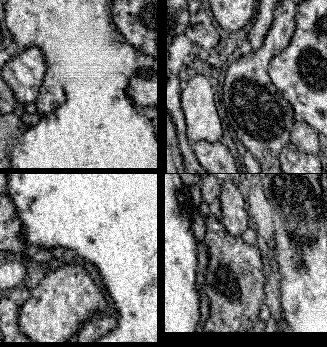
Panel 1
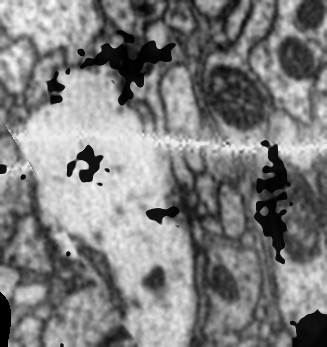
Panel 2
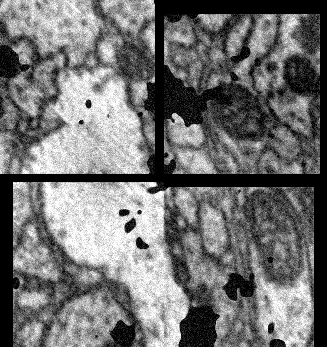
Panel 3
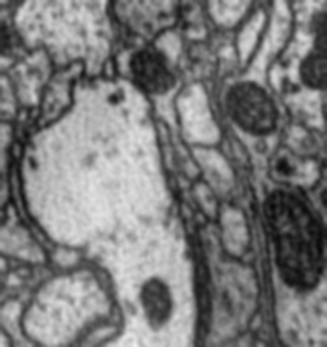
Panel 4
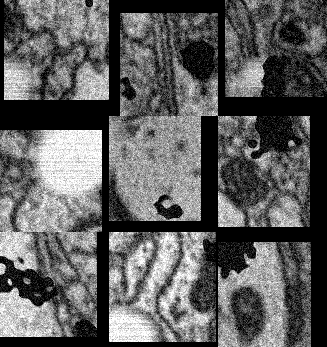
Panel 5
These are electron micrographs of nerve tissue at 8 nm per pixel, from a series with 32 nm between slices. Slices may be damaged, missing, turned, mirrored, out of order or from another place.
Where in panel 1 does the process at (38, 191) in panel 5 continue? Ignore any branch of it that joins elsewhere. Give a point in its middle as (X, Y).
(65, 300)

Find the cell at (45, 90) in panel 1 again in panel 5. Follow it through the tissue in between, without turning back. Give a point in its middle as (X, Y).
(59, 79)

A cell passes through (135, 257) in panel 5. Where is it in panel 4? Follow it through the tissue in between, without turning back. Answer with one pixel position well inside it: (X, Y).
(248, 36)

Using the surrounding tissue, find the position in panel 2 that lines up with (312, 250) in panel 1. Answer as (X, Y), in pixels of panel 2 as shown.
(310, 252)

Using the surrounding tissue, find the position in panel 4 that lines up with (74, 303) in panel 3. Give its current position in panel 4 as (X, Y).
(54, 284)

